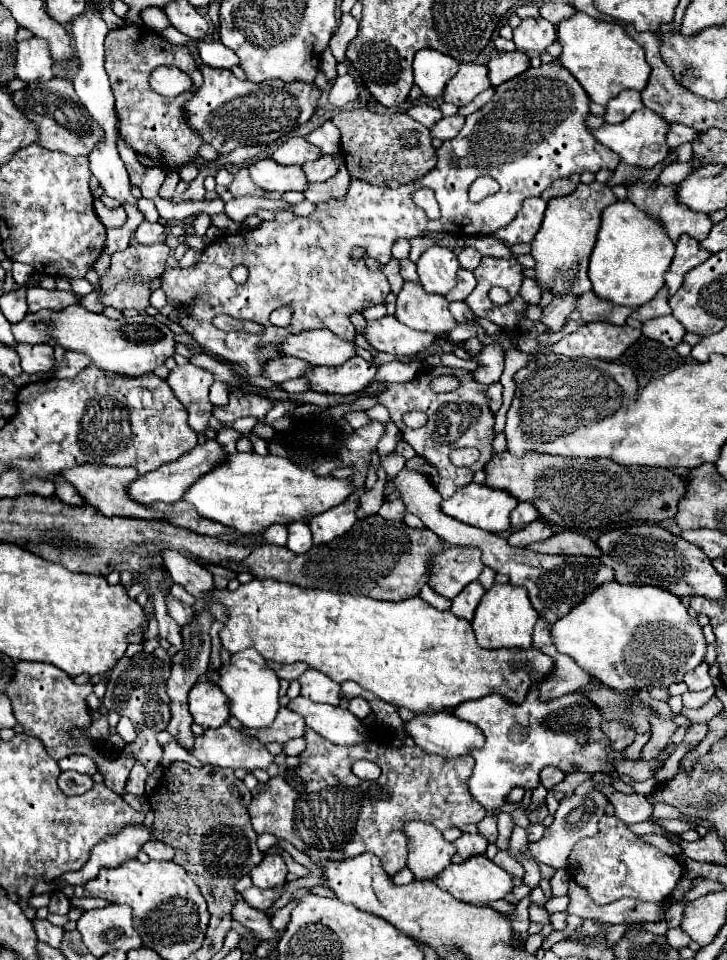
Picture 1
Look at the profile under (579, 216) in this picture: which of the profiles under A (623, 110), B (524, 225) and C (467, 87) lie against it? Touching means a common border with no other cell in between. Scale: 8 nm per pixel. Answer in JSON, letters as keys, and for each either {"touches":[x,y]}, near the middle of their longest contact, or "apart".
{"A":"apart","B":{"touches":[541,223]},"C":"apart"}

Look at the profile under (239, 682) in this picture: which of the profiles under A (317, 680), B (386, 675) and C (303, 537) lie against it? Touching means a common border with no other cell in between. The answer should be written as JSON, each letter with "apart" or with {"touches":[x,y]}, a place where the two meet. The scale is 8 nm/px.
{"A":"apart","B":{"touches":[255,650]},"C":"apart"}

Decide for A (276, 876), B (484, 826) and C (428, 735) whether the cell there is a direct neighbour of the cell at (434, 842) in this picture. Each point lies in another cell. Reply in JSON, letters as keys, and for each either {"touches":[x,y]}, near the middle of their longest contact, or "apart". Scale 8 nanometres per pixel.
{"A":"apart","B":"apart","C":"apart"}

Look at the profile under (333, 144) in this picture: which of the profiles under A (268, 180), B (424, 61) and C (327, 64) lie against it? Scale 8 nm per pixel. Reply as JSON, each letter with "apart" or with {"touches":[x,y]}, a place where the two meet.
{"A":"apart","B":"apart","C":"apart"}

